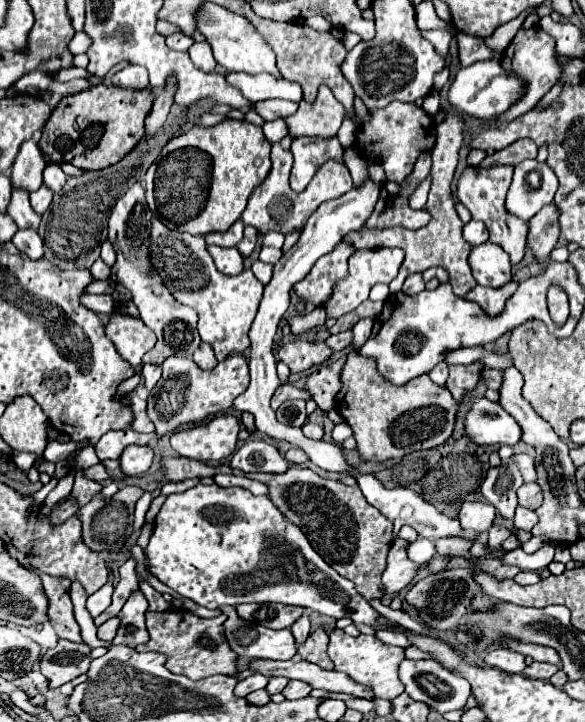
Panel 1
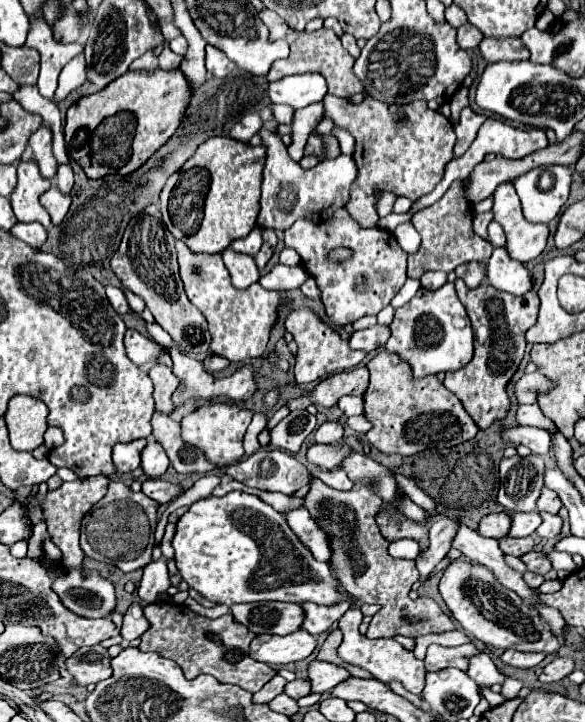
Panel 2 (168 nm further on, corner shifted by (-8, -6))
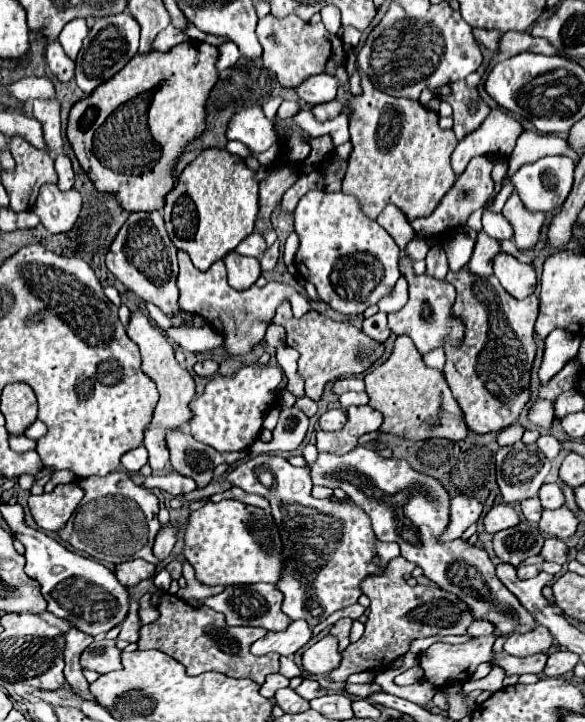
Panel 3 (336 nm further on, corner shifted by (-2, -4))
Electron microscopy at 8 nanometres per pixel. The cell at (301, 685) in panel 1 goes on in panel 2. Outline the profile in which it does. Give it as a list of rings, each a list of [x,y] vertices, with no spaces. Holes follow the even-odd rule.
[[[311,661],[311,665],[309,665],[311,695],[331,691],[337,683],[341,683],[347,677],[349,677],[349,673],[343,667],[337,667],[333,663],[323,663],[323,661]]]

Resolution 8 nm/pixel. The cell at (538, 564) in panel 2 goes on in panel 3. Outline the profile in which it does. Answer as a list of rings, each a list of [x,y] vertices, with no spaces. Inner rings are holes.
[[[549,537],[545,541],[545,545],[543,545],[543,553],[541,555],[545,557],[545,561],[555,561],[555,563],[565,565],[569,561],[567,553],[569,553],[569,547],[565,545],[565,541],[555,539],[555,537]]]

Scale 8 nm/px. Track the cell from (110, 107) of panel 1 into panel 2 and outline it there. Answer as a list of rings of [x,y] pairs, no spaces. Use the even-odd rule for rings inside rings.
[[[127,71],[105,89],[81,97],[67,109],[65,147],[69,157],[81,165],[89,179],[101,179],[109,173],[127,175],[135,171],[149,155],[157,151],[181,123],[191,91],[181,71]]]

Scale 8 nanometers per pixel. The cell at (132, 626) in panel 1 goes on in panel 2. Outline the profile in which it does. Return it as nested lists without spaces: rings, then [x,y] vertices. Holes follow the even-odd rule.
[[[161,557],[155,563],[149,563],[143,569],[141,583],[137,587],[137,593],[143,601],[143,605],[151,605],[159,601],[159,595],[169,589],[169,575],[167,575],[167,559]]]

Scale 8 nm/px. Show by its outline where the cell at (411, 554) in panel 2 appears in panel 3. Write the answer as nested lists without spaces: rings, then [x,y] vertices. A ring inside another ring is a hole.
[[[257,455],[251,457],[249,461],[237,465],[227,473],[227,479],[235,483],[237,487],[245,489],[247,493],[257,493],[265,497],[271,503],[271,515],[277,523],[281,543],[283,543],[283,571],[281,579],[277,581],[277,589],[283,593],[283,613],[295,621],[295,619],[305,619],[311,627],[325,621],[331,613],[345,609],[361,597],[361,581],[369,575],[381,575],[387,567],[387,563],[395,557],[399,557],[399,545],[395,543],[383,543],[375,537],[371,519],[367,513],[355,505],[353,501],[329,501],[329,499],[315,499],[311,495],[311,477],[307,473],[307,467],[293,467],[289,465],[287,459],[279,455]],[[263,471],[269,471],[275,477],[275,487],[265,487],[259,481],[259,475]]]

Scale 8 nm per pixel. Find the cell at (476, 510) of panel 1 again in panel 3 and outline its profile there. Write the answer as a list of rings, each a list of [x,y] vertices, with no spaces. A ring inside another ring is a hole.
[[[501,503],[501,505],[495,505],[483,519],[483,525],[485,525],[485,531],[487,533],[497,533],[497,531],[503,531],[503,529],[509,529],[509,527],[515,527],[519,523],[519,513],[507,505],[507,503]]]

